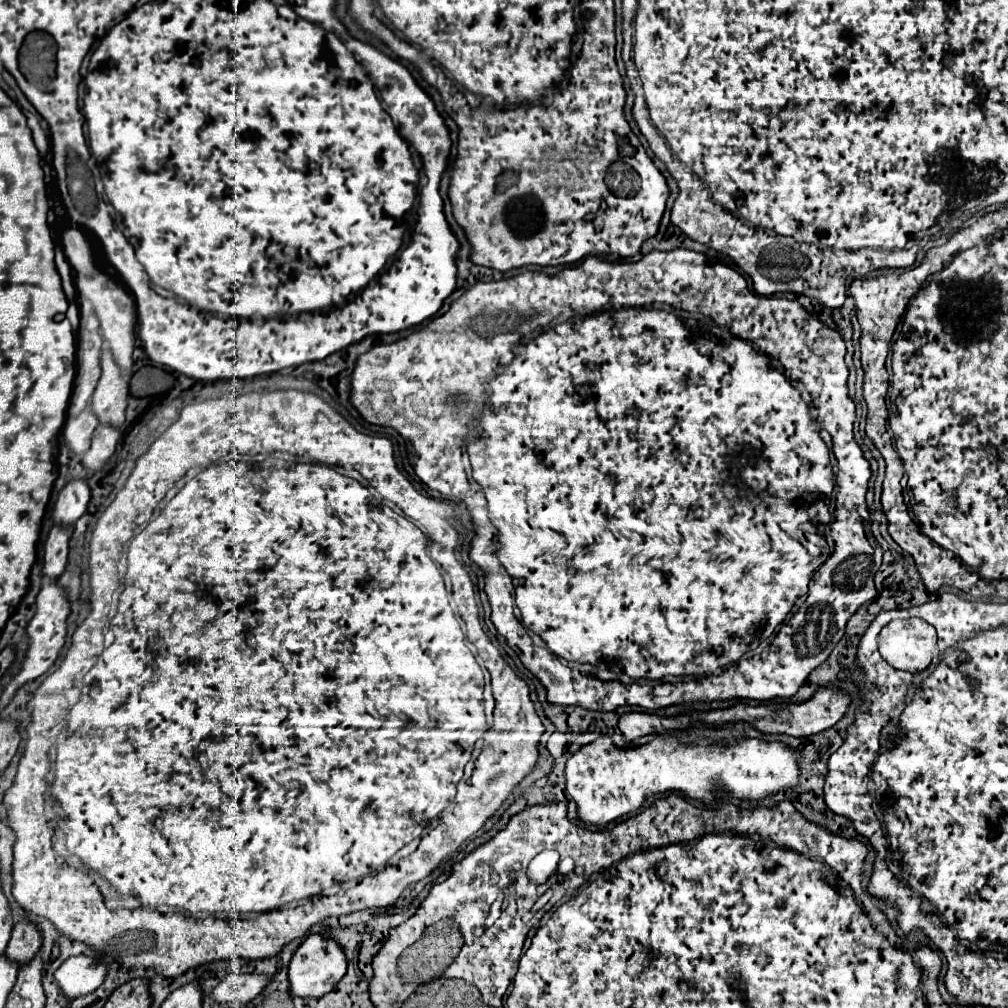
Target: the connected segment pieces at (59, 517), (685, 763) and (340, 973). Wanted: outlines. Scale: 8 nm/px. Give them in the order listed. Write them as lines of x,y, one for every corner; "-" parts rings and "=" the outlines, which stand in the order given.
86,479
68,481
68,485
58,495
54,507
54,521
64,525
74,525
74,521
86,513
88,501
90,501
90,487
=
600,737
582,747
566,763
566,793
576,801
578,815
588,825
610,823
626,813
640,809
644,799
652,793
682,791
698,801
712,801
716,797
714,785
722,783
736,797
762,799
776,795
786,787
798,783
800,753
782,743
766,743
762,739
746,739
738,745
710,745
706,739
694,747
674,745
674,739
656,737
652,743
638,749
618,749
610,737
=
308,935
290,961
288,979
292,985
292,993
298,997
322,997
330,993
334,985
344,977
346,967
346,955
330,935

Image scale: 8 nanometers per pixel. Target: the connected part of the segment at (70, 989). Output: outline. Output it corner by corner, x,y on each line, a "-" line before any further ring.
76,955
64,961
56,971
56,981
64,995
74,999
98,989
108,975
108,965
100,963
96,957

